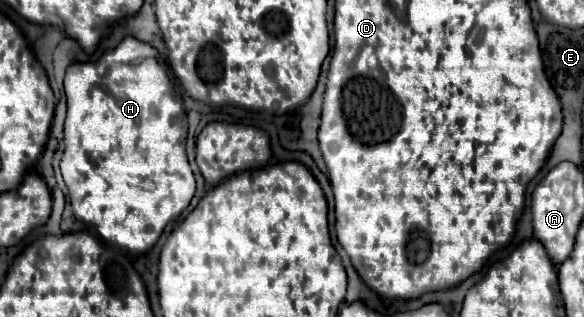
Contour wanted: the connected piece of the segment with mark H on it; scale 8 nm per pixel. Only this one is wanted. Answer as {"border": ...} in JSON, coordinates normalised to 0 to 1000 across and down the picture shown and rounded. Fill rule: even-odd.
{"border":[[[219,114],[168,196],[123,202],[110,246],[116,366],[110,391],[113,473],[103,536],[116,587],[127,681],[158,707],[182,763],[240,801],[260,789],[284,707],[318,662],[336,606],[336,568],[318,498],[322,385],[312,303],[295,284],[284,215],[267,202],[267,189],[271,164],[257,139]]]}

